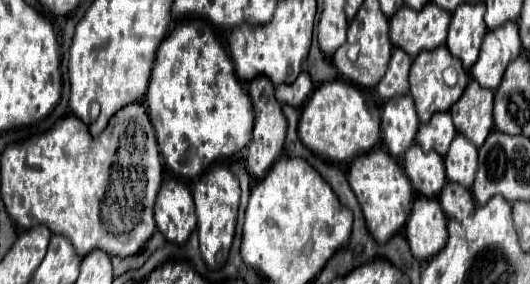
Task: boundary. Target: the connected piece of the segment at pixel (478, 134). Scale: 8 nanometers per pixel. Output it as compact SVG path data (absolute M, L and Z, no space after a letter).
M471 81L461 99L451 107L451 117L457 133L481 147L493 131L493 91L481 89Z

